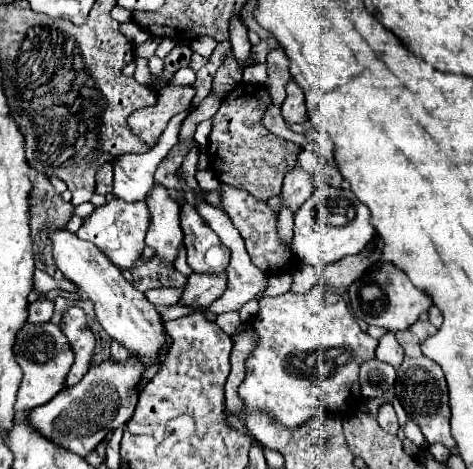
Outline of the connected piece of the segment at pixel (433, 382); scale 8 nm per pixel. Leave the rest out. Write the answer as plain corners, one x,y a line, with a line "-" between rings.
416,321
412,327
408,327
406,331
396,333
398,343
404,349
404,361
398,367
398,377
396,377
396,397
402,403
406,415
420,427
420,431
426,437
426,443
442,443
446,445
450,451
456,451
456,441
450,435
450,407
448,407
448,385
444,379
444,373
440,369
438,363
434,363
432,359
424,357
420,351
420,345
424,339
428,339
430,335
434,335
438,329
426,321

